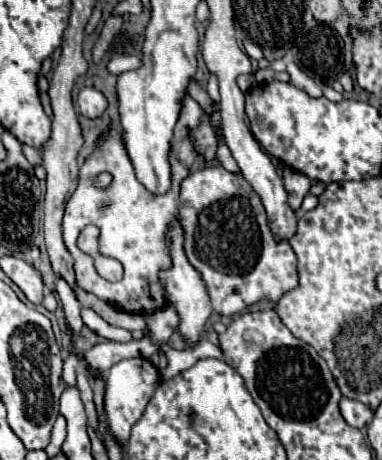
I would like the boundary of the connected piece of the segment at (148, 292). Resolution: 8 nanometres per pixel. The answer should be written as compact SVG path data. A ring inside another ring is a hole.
M184 95L180 103L180 119L174 127L174 137L172 137L172 151L170 151L170 167L172 167L172 187L164 195L154 195L150 193L134 175L132 161L128 159L124 141L122 141L122 131L120 129L110 129L100 135L100 143L86 157L86 161L80 165L78 171L78 187L72 193L72 197L66 203L66 213L62 221L62 235L64 243L74 257L74 271L76 271L76 285L110 307L126 313L154 313L162 307L168 305L168 295L160 283L158 273L172 267L170 251L168 251L168 241L166 235L170 231L170 225L176 219L178 213L178 193L180 193L180 183L182 179L190 173L190 167L196 159L192 137L188 135L190 129L194 129L200 123L202 109L200 105L190 97ZM108 171L112 175L112 183L106 189L98 189L92 179ZM94 223L100 229L100 239L98 239L98 249L106 257L114 257L124 265L124 279L110 283L102 279L96 269L92 257L88 257L84 251L78 249L76 239L80 231Z

